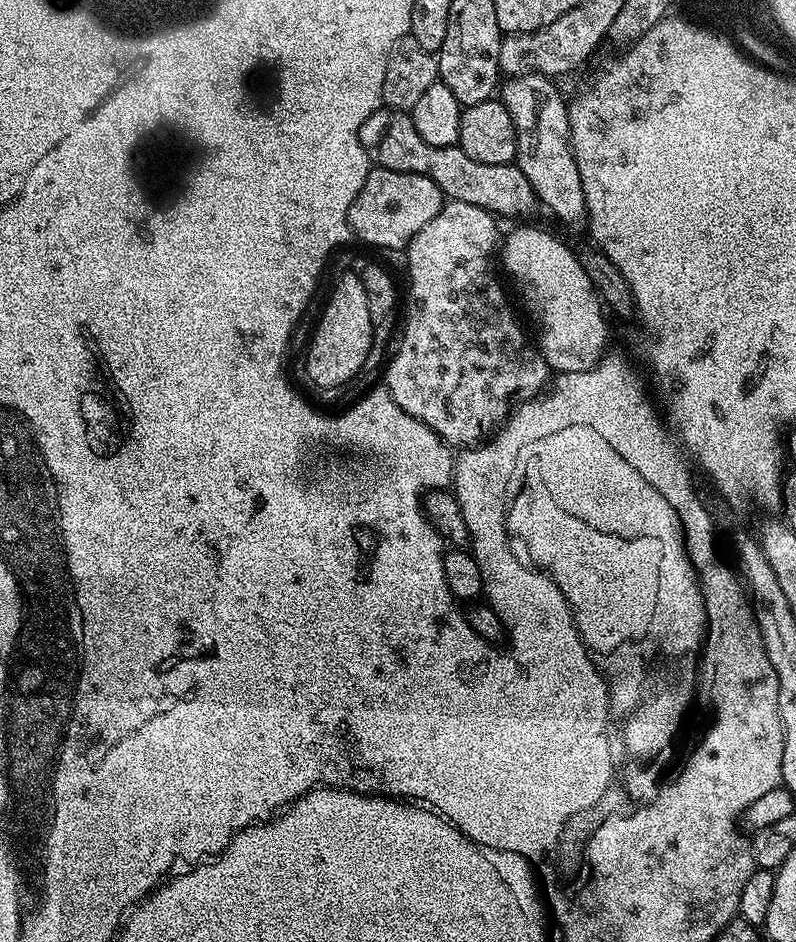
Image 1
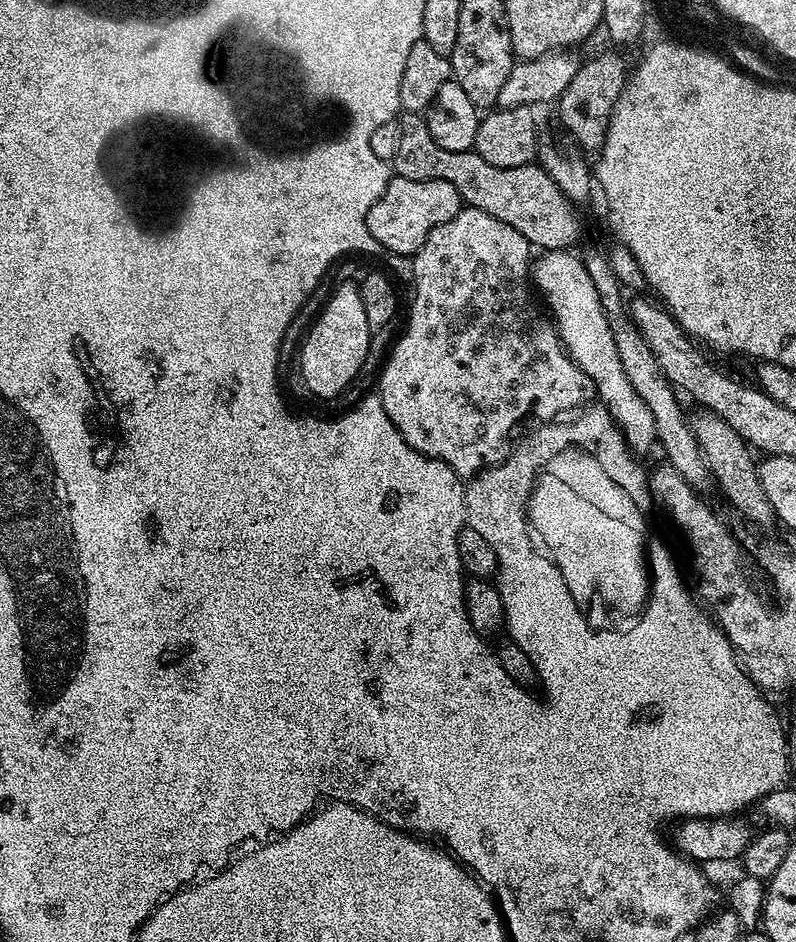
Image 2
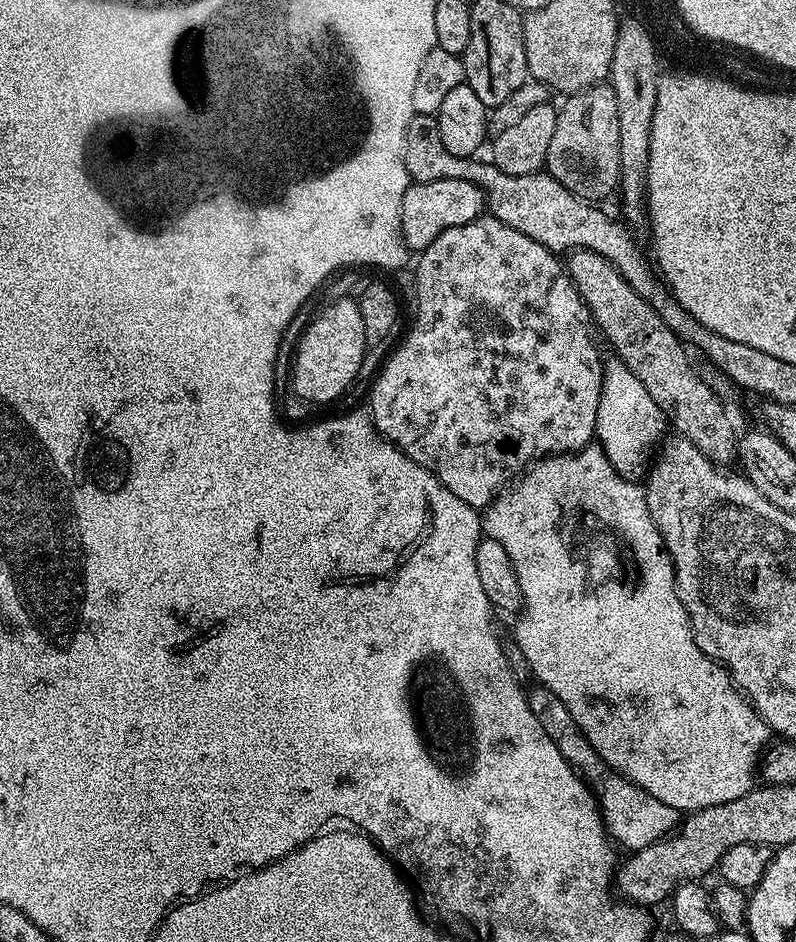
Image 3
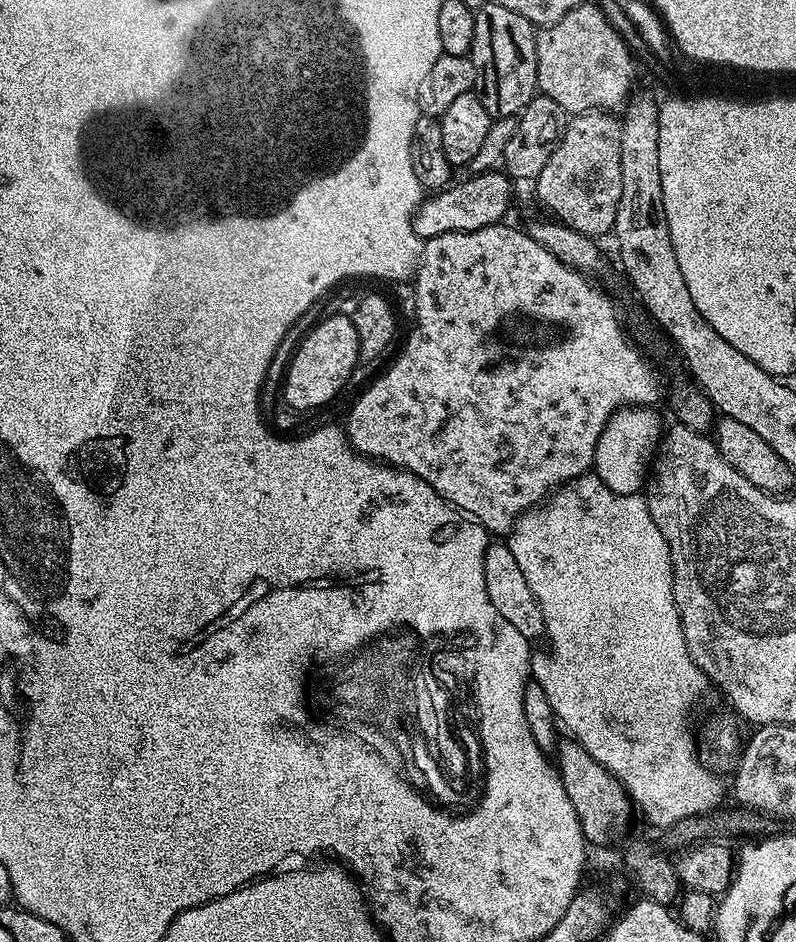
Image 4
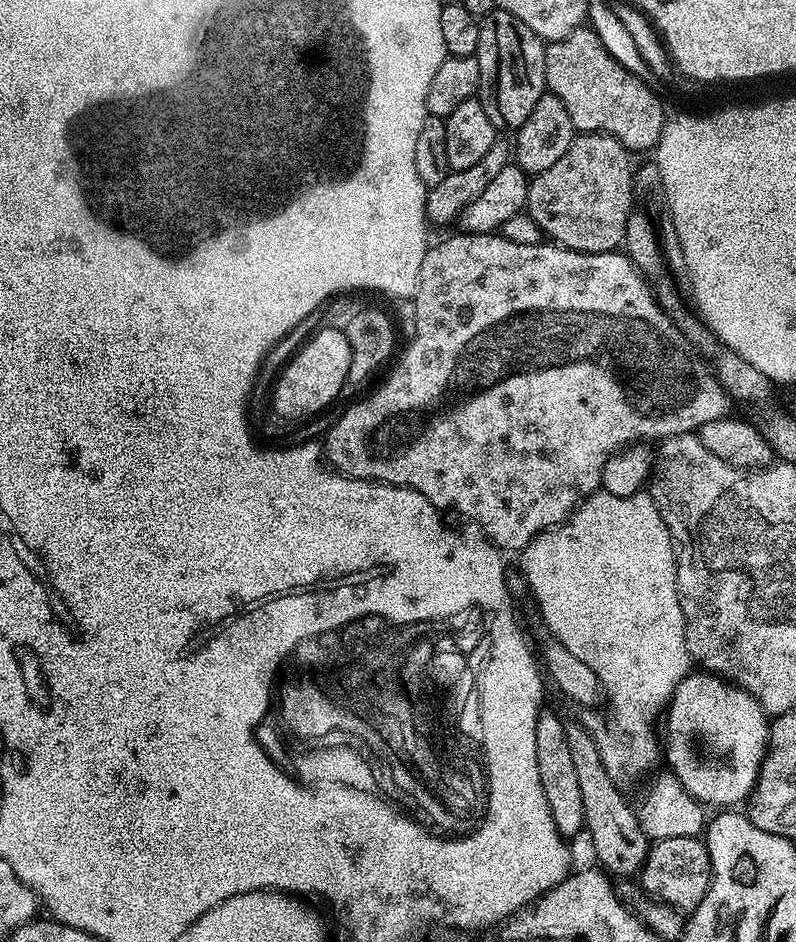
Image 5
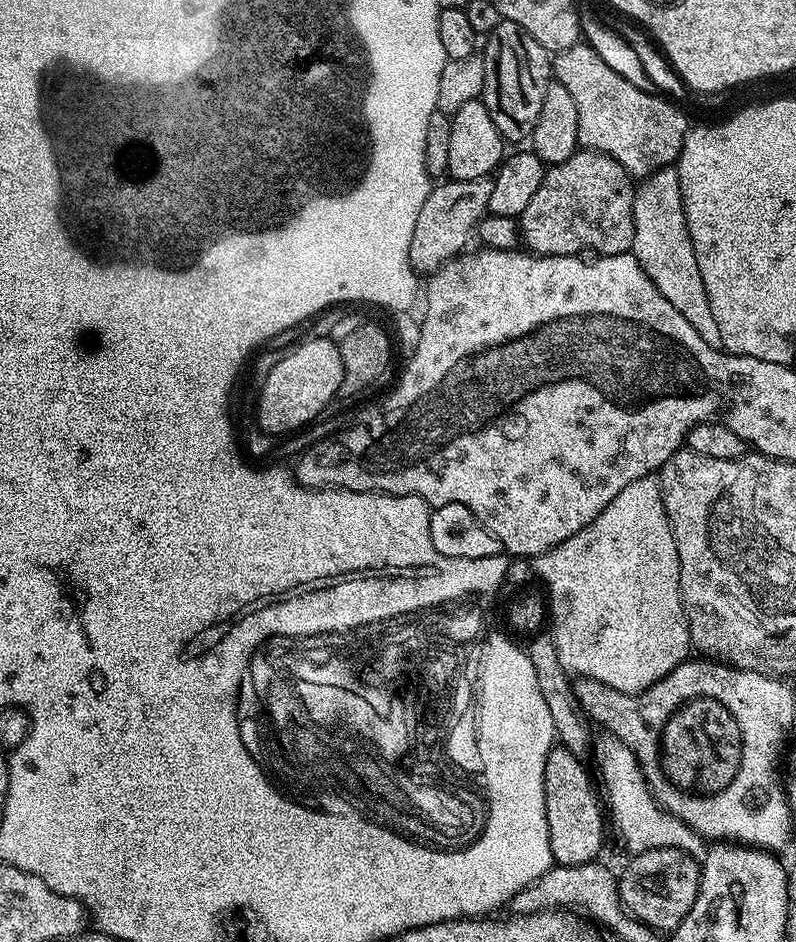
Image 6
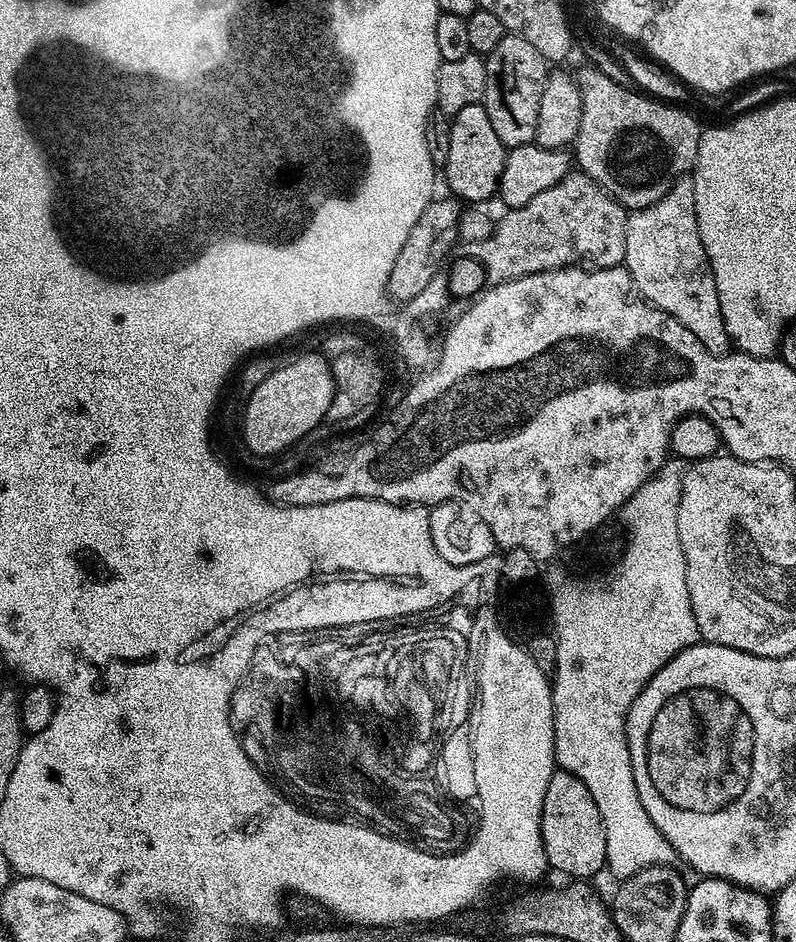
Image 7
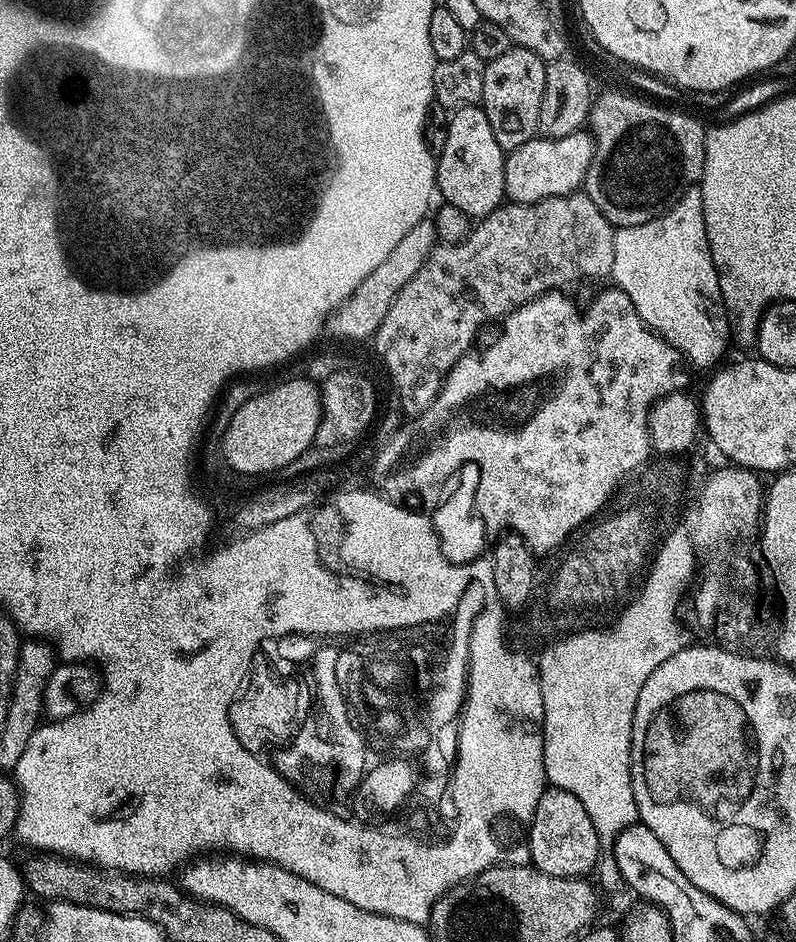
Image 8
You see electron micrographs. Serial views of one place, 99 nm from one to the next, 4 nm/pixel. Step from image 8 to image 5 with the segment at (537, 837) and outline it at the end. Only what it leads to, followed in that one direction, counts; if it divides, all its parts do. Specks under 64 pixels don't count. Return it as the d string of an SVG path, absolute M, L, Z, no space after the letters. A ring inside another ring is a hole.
M548 706L541 707L538 714L538 722L534 726L534 755L538 758L538 778L542 778L542 794L546 794L546 806L550 806L550 814L554 818L554 824L558 826L560 835L571 838L585 831L583 804L581 795L581 783L577 779L577 768L573 767L572 757L569 751L569 743L566 742L565 721L560 720L556 712L551 712Z

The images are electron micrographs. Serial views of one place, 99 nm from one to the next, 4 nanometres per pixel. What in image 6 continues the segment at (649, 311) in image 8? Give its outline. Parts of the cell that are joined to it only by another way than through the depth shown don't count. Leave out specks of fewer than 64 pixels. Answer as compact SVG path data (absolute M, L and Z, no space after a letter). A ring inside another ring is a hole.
M669 166L643 177L636 188L634 198L634 242L631 253L646 270L650 282L662 290L662 298L698 330L706 346L719 349L722 334L718 334L718 322L710 310L710 298L706 298L706 286L698 270L698 258L694 258L694 246L690 242L690 230L686 226L686 214L682 206L682 186L678 182L675 167Z

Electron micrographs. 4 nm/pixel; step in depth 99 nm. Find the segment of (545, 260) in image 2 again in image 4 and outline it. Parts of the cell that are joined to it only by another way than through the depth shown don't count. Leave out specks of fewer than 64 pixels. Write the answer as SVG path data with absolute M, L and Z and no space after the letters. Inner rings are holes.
M629 406L620 408L606 422L594 450L592 468L594 474L614 494L635 496L645 487L662 439L660 416L652 406Z

